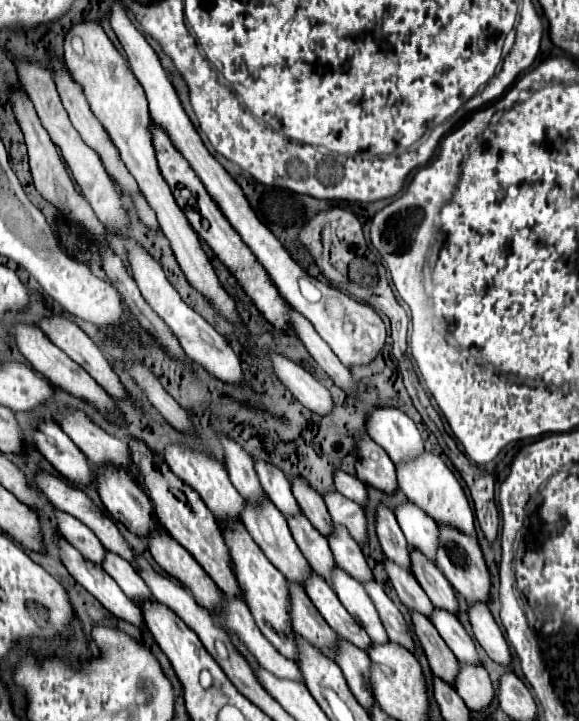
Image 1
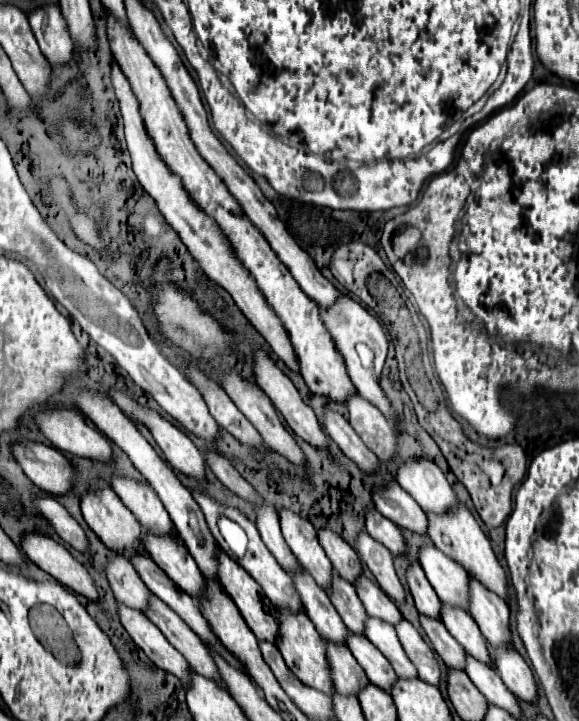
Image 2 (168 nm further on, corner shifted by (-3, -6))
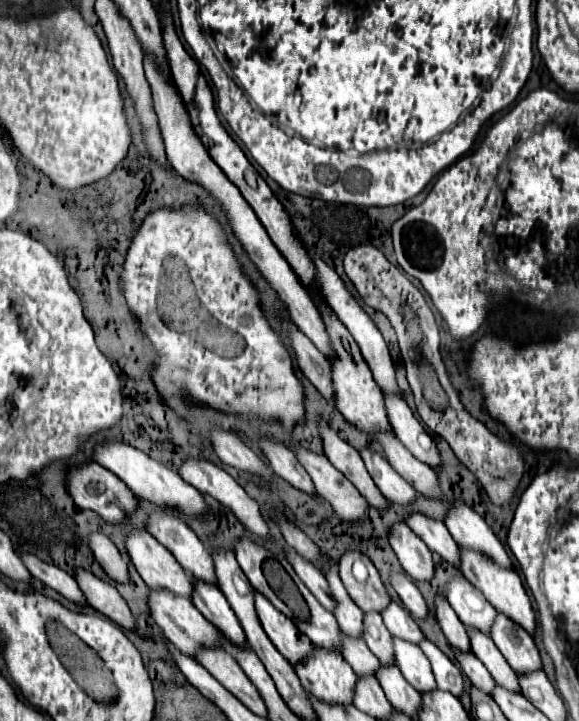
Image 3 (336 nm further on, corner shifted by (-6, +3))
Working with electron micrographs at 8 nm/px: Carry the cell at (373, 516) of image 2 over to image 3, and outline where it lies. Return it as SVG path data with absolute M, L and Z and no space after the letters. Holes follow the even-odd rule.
M395 523L389 529L389 545L411 579L429 581L433 577L433 559L429 547L405 523Z

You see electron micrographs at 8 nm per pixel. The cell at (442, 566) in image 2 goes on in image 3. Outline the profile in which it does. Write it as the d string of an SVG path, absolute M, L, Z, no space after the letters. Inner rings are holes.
M461 573L447 579L445 597L465 625L489 633L489 627L495 619L495 609L491 603L487 603L485 595L475 591L475 587Z

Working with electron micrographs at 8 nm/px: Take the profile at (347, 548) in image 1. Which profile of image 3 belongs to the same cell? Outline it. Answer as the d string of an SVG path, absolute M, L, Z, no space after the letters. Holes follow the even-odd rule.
M389 601L389 605L381 611L381 617L383 617L391 635L401 637L401 639L409 639L411 643L419 643L419 639L423 639L421 629L417 627L417 623L409 615L409 611L403 609L399 603Z

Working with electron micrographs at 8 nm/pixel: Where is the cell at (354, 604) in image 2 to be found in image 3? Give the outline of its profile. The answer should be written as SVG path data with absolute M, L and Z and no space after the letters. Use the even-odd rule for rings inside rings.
M369 611L363 615L363 639L371 653L381 663L393 661L393 647L391 647L391 633L383 625L383 619L377 611Z

